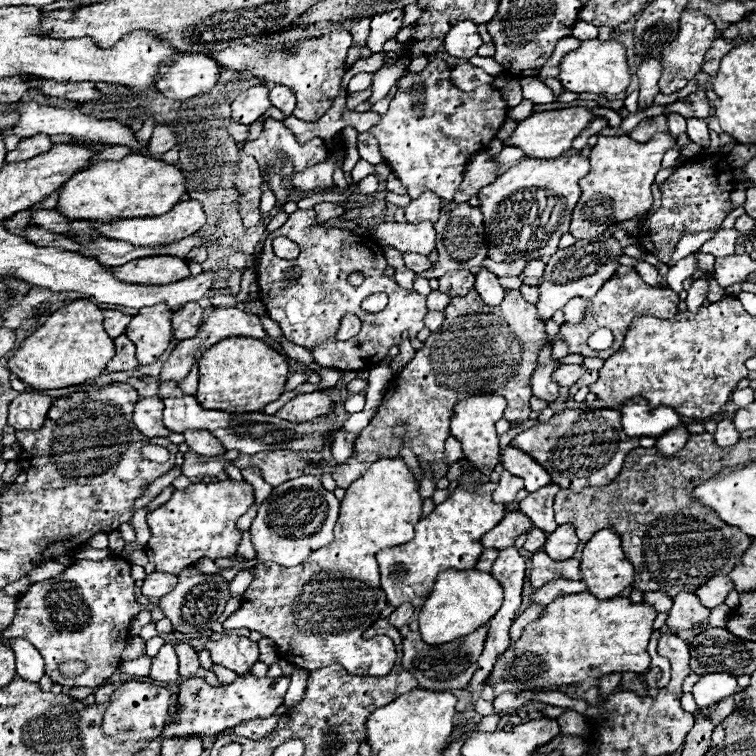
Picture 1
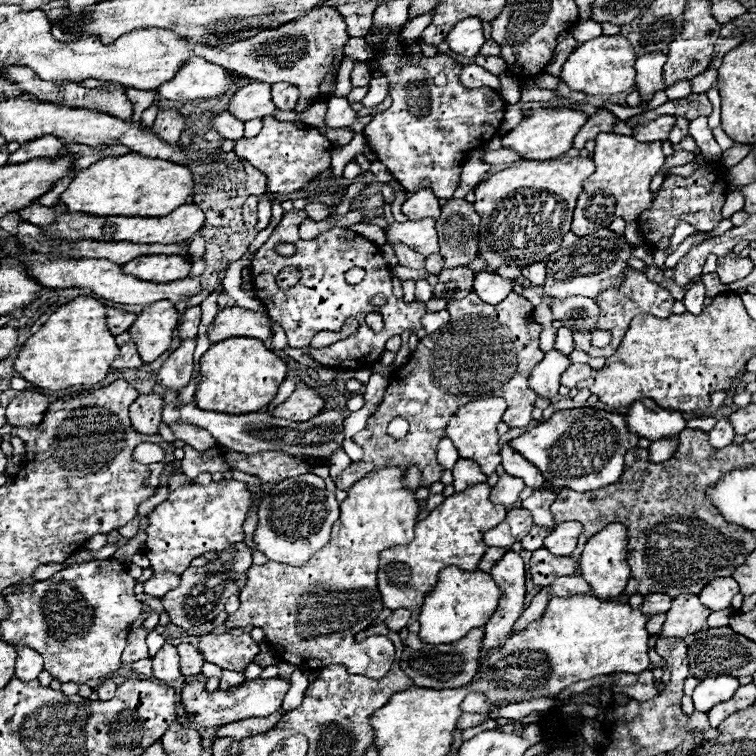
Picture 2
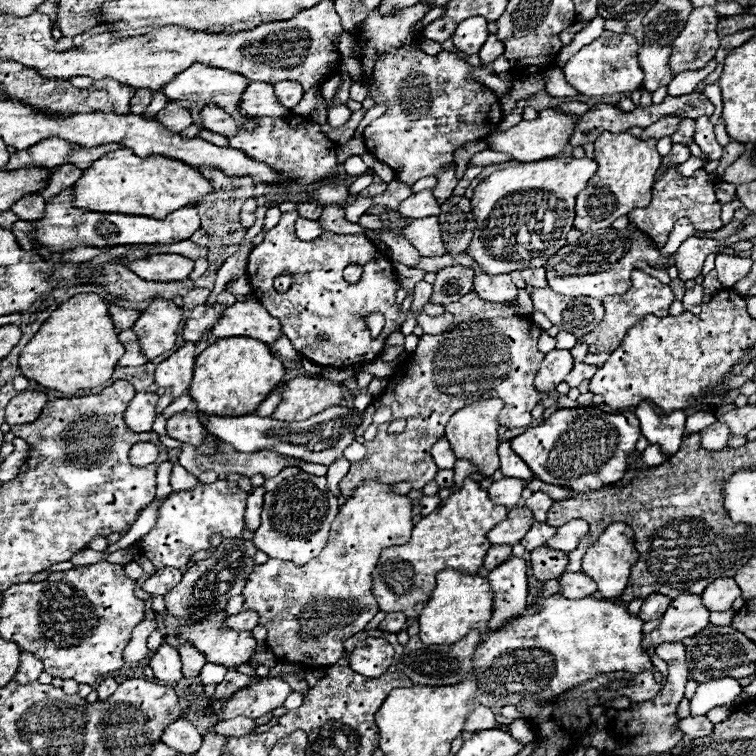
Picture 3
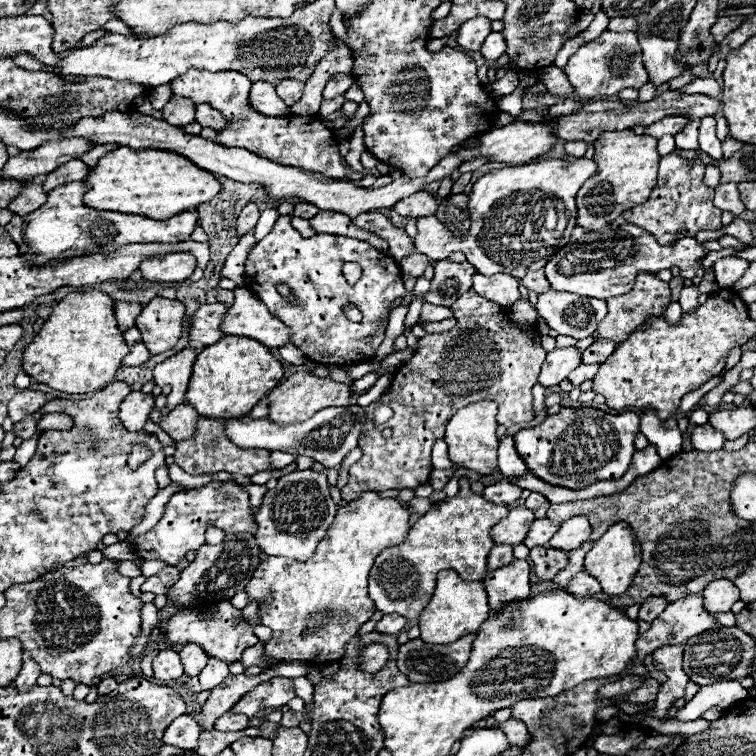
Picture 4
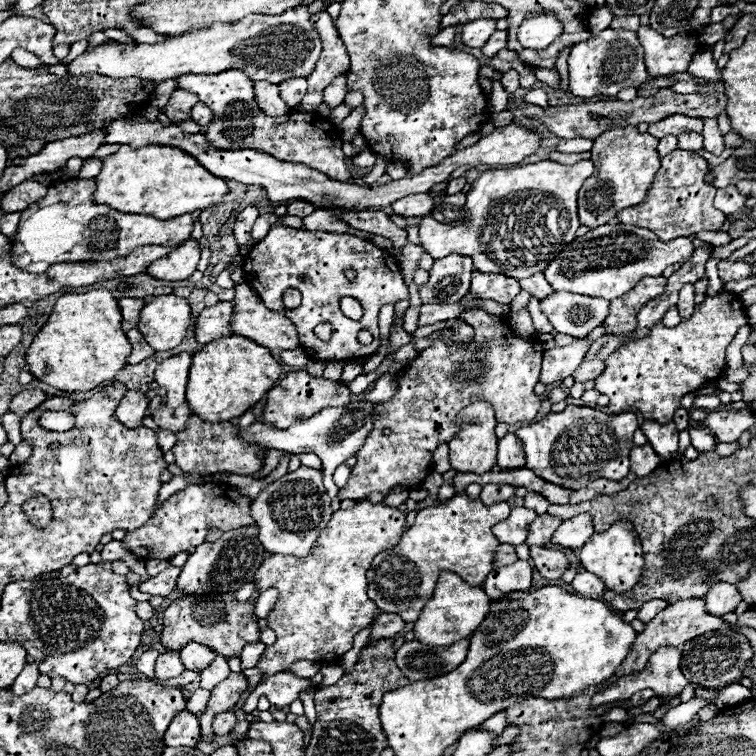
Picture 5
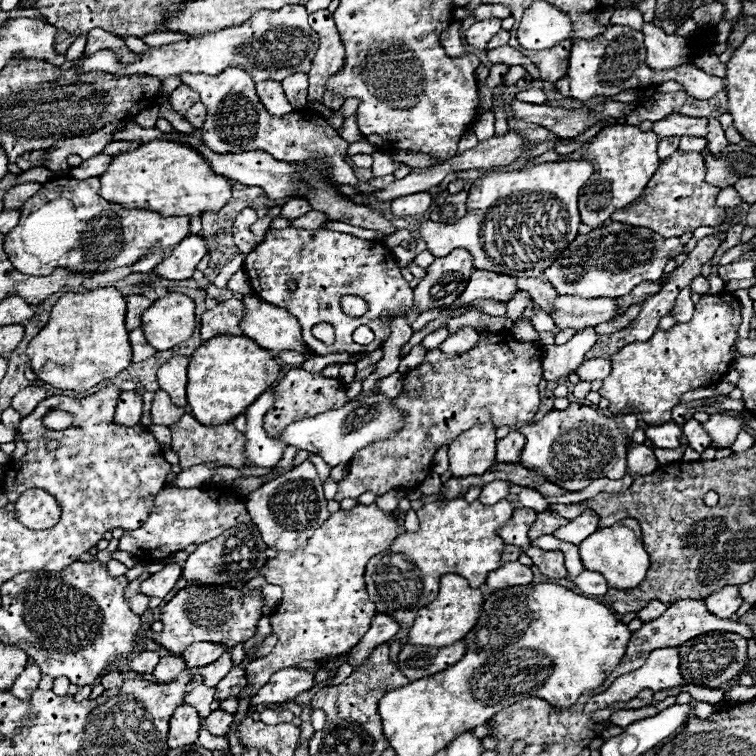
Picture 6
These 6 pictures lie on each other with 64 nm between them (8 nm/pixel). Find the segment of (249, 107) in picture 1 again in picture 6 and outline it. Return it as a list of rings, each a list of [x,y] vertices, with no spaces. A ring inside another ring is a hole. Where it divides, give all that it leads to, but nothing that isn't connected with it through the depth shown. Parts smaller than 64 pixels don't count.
[[[276,80],[258,82],[258,84],[256,84],[256,90],[258,90],[258,96],[260,96],[262,104],[266,106],[266,110],[268,110],[272,116],[282,116],[282,114],[288,114],[288,112],[294,110],[294,108],[288,104],[288,100],[286,100],[286,94],[284,94],[280,82],[276,82]]]

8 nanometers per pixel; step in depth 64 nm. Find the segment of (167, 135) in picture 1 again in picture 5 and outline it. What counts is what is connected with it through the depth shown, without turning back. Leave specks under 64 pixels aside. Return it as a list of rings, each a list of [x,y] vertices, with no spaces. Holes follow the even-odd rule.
[[[174,90],[170,96],[170,102],[164,106],[164,114],[168,116],[170,122],[180,122],[180,120],[188,120],[188,112],[192,110],[192,106],[198,102],[198,96],[188,92],[188,90]]]

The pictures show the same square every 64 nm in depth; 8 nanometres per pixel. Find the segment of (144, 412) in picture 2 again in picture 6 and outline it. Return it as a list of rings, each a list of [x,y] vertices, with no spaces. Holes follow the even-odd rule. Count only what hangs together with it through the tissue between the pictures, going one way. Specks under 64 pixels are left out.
[[[134,390],[122,392],[116,402],[114,422],[122,426],[132,426],[132,424],[138,424],[140,416],[142,416],[142,398]]]

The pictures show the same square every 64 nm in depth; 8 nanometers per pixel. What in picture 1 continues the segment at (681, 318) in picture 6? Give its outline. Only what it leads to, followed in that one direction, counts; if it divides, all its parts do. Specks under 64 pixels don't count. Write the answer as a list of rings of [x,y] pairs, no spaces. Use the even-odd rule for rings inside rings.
[[[694,280],[694,284],[688,290],[688,296],[686,296],[688,312],[698,312],[700,310],[700,306],[706,300],[706,292],[708,292],[708,282],[706,280]]]

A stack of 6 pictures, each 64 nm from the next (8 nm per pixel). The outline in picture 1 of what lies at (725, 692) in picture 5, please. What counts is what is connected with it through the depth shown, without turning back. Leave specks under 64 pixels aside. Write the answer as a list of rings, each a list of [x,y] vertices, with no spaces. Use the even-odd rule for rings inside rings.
[[[728,674],[702,676],[692,688],[698,708],[708,708],[708,706],[732,696],[734,692],[738,692],[738,684],[736,684],[736,678],[728,676]]]

